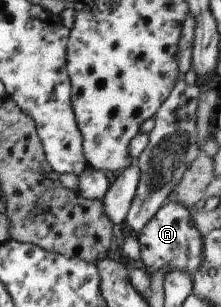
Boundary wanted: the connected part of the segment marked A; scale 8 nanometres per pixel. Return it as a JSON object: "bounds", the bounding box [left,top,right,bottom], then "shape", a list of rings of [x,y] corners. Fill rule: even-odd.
{"bounds":[140,199,204,277],"shape":[[[168,199],[165,204],[156,212],[156,215],[144,225],[140,231],[140,265],[144,271],[152,276],[152,273],[158,271],[165,265],[169,265],[169,271],[186,271],[190,277],[200,269],[202,265],[204,237],[198,233],[194,225],[193,217],[190,215],[190,209],[182,203],[176,203],[174,199]]]}

